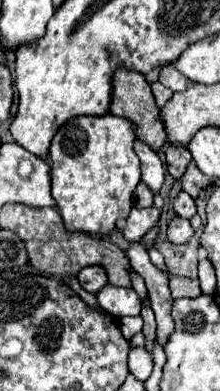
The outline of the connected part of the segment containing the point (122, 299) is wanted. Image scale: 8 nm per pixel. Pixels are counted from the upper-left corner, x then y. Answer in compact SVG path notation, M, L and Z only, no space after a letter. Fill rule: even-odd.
M106 284L98 294L98 304L112 312L114 316L116 314L126 314L126 316L138 316L140 314L140 300L136 296L134 290L126 290L126 288L116 288L116 286L110 286Z

